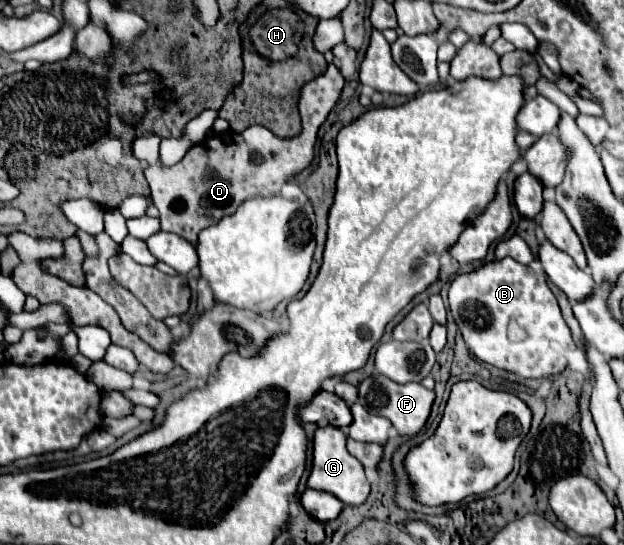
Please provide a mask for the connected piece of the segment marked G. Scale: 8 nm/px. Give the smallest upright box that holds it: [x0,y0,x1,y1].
[308,426,370,506]

